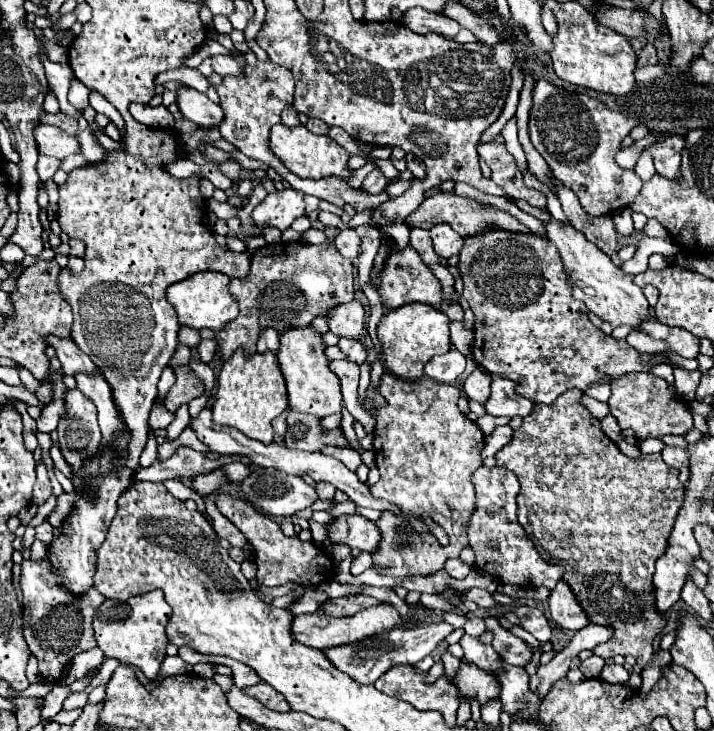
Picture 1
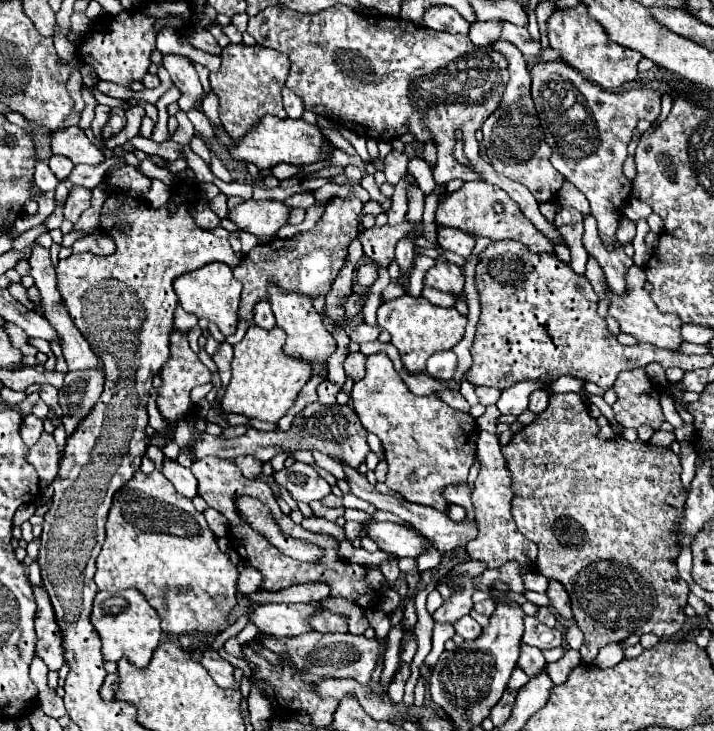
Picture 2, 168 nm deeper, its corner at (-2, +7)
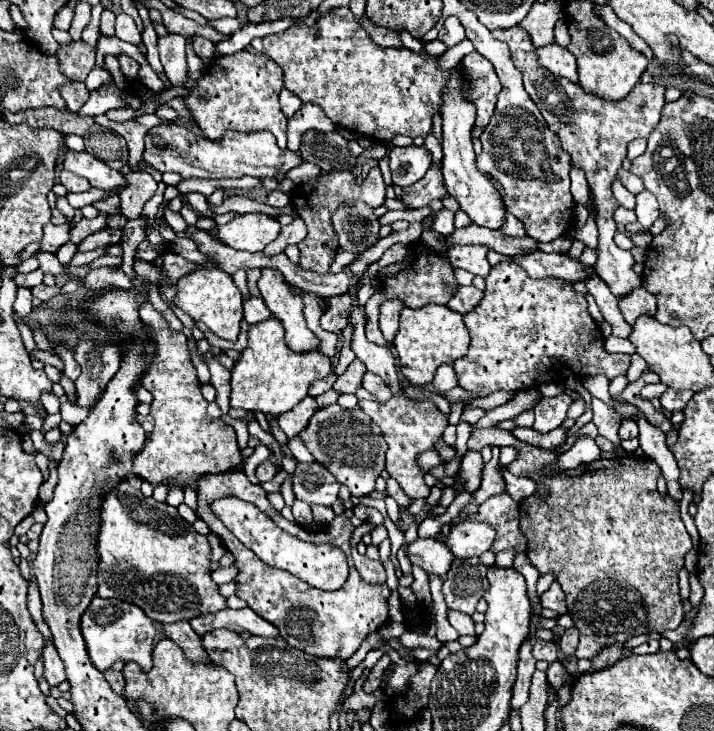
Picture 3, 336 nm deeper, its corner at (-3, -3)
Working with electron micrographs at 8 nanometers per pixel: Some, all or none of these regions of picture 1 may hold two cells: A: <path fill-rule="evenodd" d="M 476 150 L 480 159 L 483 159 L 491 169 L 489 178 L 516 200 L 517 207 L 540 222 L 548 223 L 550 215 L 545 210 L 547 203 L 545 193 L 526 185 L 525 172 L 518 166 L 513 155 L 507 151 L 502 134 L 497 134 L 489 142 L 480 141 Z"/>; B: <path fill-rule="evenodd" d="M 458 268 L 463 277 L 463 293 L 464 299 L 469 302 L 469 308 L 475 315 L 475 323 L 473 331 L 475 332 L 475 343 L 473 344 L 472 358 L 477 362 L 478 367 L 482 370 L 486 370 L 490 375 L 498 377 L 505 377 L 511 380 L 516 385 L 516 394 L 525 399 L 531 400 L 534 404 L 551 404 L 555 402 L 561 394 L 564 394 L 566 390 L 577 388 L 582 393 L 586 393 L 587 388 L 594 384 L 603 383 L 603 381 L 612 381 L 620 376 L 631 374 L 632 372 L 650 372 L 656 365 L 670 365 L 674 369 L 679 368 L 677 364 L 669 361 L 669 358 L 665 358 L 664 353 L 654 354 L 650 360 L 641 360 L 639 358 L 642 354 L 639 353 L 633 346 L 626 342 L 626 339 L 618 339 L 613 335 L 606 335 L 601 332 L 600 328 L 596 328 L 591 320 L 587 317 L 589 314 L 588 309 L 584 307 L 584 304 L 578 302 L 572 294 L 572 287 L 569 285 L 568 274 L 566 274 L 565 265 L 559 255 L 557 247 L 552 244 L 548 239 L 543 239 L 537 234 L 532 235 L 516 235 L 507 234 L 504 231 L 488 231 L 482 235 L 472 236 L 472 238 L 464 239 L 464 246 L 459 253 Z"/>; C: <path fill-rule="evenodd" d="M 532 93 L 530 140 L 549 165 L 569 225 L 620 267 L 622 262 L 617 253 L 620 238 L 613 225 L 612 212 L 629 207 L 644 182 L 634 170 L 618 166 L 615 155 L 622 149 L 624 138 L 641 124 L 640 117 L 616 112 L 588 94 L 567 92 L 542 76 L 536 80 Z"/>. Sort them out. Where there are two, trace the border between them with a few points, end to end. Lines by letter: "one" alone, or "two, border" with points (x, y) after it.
A: two, border (516, 201), (524, 200), (530, 205), (544, 210)
B: one
C: two, border (554, 179), (558, 179), (574, 193), (580, 206), (587, 214), (594, 217), (611, 215)

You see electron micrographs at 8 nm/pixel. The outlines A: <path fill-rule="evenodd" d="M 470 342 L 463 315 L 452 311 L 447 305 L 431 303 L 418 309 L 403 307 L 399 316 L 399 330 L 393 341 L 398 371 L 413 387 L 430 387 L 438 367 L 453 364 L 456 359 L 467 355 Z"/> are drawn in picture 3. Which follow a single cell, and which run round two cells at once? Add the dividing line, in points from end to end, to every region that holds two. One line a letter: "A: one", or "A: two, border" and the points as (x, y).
A: one

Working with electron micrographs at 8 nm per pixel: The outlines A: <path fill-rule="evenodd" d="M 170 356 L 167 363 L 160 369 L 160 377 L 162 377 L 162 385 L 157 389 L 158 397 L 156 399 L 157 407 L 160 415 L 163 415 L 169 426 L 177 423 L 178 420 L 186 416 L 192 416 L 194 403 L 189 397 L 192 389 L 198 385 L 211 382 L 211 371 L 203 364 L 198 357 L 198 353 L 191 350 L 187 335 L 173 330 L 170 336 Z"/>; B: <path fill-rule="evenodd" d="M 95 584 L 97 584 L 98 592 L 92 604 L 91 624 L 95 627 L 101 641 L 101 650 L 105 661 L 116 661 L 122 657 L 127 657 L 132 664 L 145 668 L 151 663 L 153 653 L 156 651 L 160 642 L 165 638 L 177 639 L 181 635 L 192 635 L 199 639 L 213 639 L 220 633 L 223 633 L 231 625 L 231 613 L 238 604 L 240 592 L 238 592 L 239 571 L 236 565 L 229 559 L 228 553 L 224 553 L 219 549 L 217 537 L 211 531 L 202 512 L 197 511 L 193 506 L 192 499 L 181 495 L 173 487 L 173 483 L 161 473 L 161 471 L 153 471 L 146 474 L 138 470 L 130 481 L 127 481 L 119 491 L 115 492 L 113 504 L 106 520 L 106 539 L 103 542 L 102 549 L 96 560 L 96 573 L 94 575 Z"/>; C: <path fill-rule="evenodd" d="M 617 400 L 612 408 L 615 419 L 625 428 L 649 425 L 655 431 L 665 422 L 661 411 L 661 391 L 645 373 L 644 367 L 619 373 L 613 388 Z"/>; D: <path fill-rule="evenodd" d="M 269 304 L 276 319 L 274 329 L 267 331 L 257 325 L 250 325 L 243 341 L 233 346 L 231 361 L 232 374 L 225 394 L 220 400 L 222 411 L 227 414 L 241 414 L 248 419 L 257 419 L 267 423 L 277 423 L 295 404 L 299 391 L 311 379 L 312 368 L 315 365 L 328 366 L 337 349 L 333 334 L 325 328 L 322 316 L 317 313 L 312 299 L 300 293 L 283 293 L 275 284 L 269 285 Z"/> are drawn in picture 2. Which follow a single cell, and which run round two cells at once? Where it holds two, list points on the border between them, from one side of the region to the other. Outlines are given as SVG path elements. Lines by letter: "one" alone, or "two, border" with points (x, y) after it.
A: one
B: two, border (98, 590), (115, 591), (129, 587), (136, 588), (160, 616), (160, 628), (163, 637)
C: one
D: two, border (276, 326), (285, 334), (282, 350), (288, 356), (304, 360), (312, 367)

